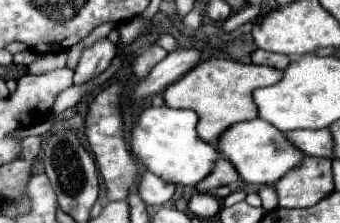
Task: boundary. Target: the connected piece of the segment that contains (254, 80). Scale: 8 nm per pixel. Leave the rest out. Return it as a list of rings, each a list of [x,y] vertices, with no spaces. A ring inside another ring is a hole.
[[[212,58],[200,62],[194,70],[184,74],[180,80],[170,84],[164,90],[164,100],[170,108],[190,108],[196,110],[200,116],[198,122],[198,136],[208,142],[216,144],[220,134],[226,132],[232,124],[254,120],[258,116],[258,108],[252,100],[252,92],[262,86],[272,86],[282,78],[282,72],[268,66],[256,66],[256,64],[244,64],[238,60],[228,58]]]

